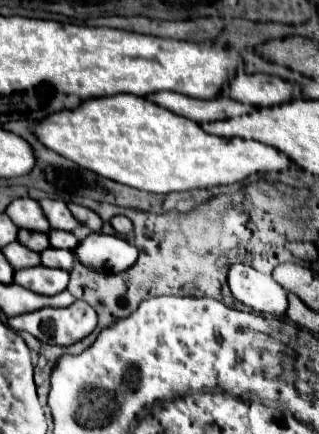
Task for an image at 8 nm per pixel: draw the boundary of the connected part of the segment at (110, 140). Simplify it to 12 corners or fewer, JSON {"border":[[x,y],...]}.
{"border":[[142,97],[34,123],[44,147],[148,193],[292,165]]}

